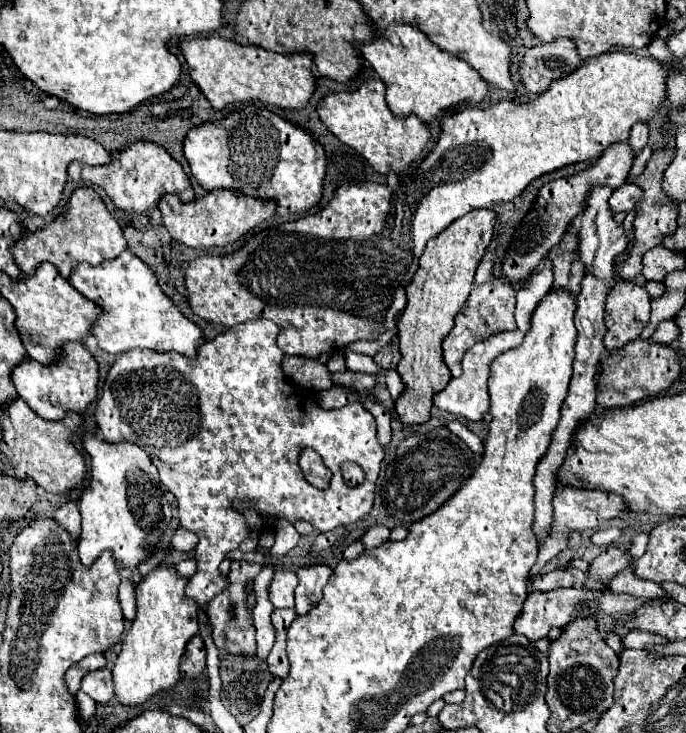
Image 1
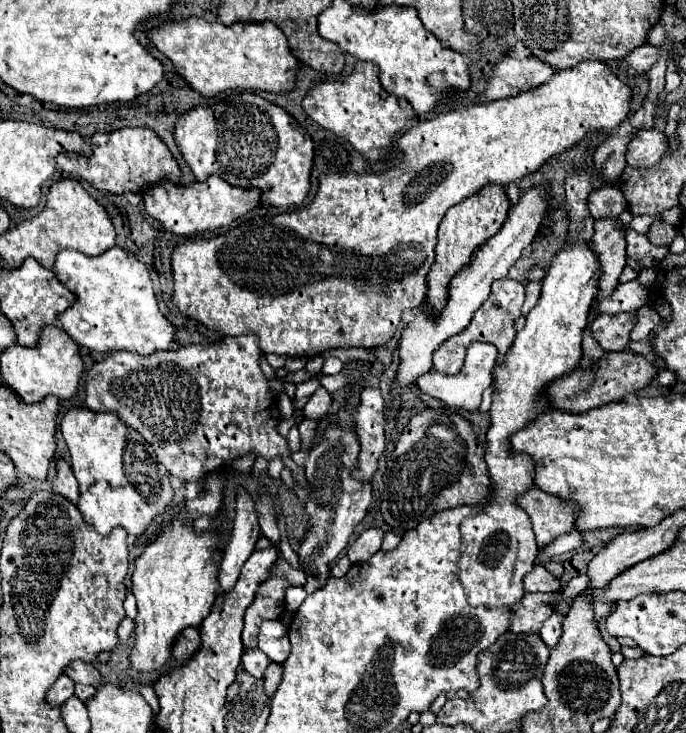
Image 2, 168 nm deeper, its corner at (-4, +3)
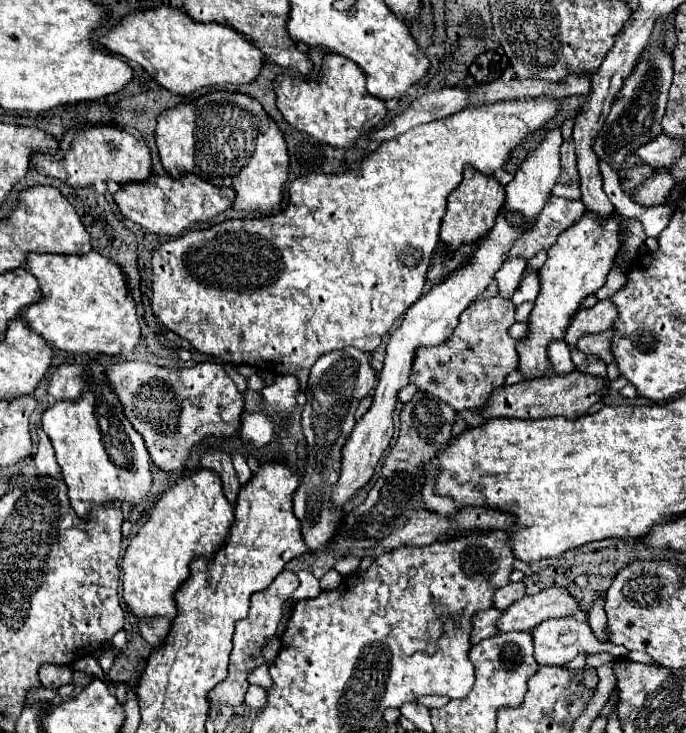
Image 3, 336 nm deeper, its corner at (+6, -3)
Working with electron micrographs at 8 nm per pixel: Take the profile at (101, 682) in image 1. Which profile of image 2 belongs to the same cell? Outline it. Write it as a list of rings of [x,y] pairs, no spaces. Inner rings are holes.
[[[77,661],[77,663],[71,663],[65,673],[75,681],[75,683],[83,683],[83,685],[93,685],[93,687],[99,687],[101,685],[101,673],[91,665],[91,663],[83,663],[83,661]]]

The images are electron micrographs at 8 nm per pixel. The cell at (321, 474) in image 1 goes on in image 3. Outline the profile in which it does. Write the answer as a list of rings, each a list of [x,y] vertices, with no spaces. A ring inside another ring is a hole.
[[[355,347],[325,353],[311,369],[305,387],[307,403],[303,405],[301,413],[301,427],[307,439],[309,463],[303,473],[301,485],[293,495],[295,517],[301,521],[303,539],[311,549],[325,549],[335,529],[341,525],[341,513],[329,509],[329,495],[341,471],[341,447],[353,431],[357,405],[375,387],[375,377],[377,373],[371,367],[371,353],[365,353]]]

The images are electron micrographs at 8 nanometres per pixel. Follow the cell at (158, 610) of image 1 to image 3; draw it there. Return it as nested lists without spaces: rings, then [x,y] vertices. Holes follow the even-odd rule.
[[[199,469],[171,483],[171,487],[159,495],[159,501],[153,505],[145,525],[129,541],[129,547],[125,549],[125,555],[121,561],[123,599],[133,609],[135,617],[159,617],[161,615],[161,617],[173,619],[177,615],[173,595],[179,589],[179,585],[189,577],[191,561],[195,557],[213,557],[213,553],[219,551],[221,545],[225,543],[231,523],[233,523],[233,505],[227,501],[223,493],[221,477],[217,477],[217,473],[213,473],[211,469]]]

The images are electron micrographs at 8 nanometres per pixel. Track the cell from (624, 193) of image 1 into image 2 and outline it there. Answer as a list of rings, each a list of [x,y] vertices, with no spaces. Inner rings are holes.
[[[617,185],[601,187],[597,191],[591,191],[589,195],[589,211],[595,219],[619,217],[621,211],[625,209],[627,209],[627,201],[623,199],[623,193]]]

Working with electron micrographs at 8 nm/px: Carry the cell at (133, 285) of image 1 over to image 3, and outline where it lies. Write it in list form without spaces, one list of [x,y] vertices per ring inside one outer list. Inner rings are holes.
[[[97,251],[85,255],[29,253],[25,267],[35,275],[41,299],[19,313],[51,349],[87,355],[127,355],[141,337],[135,301],[123,271]]]

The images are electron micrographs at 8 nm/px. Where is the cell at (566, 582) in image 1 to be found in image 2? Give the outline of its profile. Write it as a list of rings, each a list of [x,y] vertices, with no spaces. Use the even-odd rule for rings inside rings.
[[[535,565],[533,571],[525,577],[525,591],[527,593],[551,593],[559,591],[561,581],[553,573],[549,573],[543,565]]]

